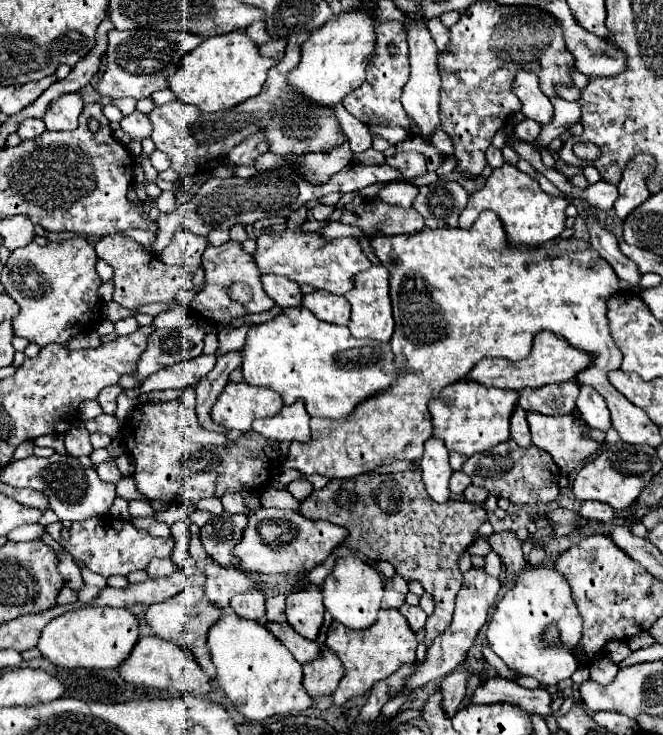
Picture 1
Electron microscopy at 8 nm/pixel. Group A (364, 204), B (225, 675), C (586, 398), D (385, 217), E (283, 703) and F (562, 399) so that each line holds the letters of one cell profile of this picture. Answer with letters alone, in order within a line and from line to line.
A D
B E
C
F

